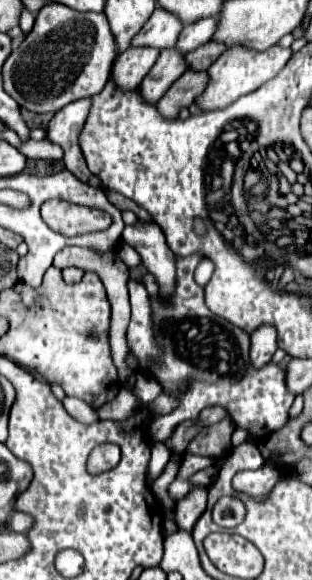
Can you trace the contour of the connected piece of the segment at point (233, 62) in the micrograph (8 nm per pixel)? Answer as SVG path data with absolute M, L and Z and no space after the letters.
M279 45L269 47L267 51L253 51L253 49L245 49L245 47L233 47L227 49L209 69L209 81L207 87L203 91L203 95L199 95L199 99L195 99L195 103L203 109L203 111L215 111L215 109L223 109L227 105L231 105L235 99L239 99L245 93L251 93L255 89L259 89L259 85L263 85L265 81L273 79L279 69L285 67L285 63L289 61L289 57L293 55L291 49L283 49Z

